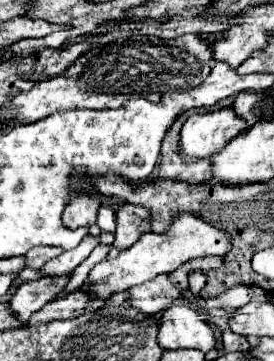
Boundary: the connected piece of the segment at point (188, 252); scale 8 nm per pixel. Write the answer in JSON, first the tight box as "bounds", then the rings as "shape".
{"bounds":[83,213,231,299],"shape":[[[181,213],[167,229],[167,233],[157,235],[157,233],[145,233],[133,247],[121,251],[115,259],[105,259],[101,263],[97,263],[89,277],[83,283],[83,291],[89,297],[95,299],[107,299],[113,293],[125,291],[133,285],[151,281],[157,275],[163,273],[171,273],[175,271],[181,263],[195,259],[195,257],[207,257],[207,255],[225,255],[229,251],[231,243],[227,233],[215,229],[213,225],[205,223],[199,217],[193,217],[189,213]]]}

